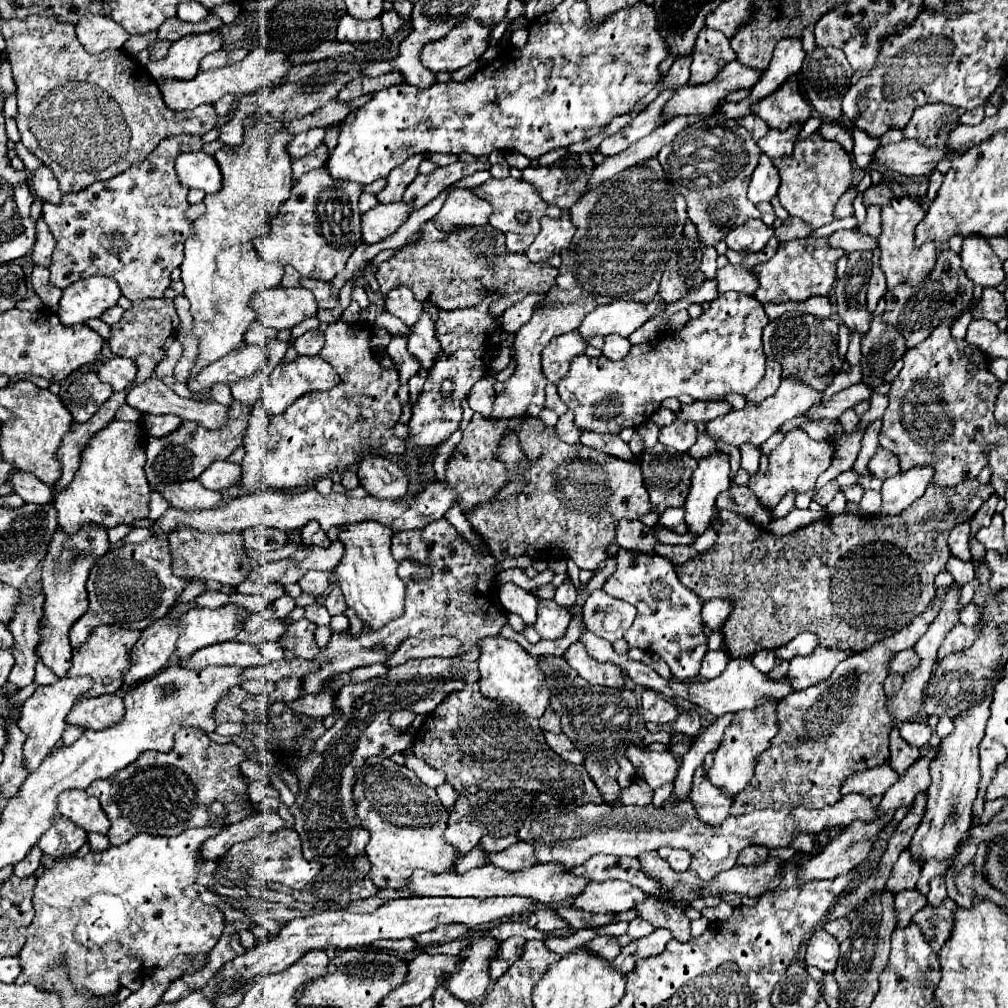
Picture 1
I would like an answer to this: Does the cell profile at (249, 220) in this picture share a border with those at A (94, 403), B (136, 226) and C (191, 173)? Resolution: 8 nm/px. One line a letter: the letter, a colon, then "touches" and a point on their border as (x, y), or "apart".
A: apart
B: touches (184, 243)
C: touches (220, 174)

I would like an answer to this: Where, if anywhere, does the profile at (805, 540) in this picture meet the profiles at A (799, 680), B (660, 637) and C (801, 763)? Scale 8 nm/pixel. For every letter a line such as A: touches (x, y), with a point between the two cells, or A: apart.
A: touches (836, 649)
B: touches (684, 584)
C: touches (895, 632)

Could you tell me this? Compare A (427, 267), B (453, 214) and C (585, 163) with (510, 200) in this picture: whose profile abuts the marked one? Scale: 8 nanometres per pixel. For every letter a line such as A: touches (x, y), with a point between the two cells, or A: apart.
A: touches (496, 228)
B: touches (484, 200)
C: touches (540, 195)

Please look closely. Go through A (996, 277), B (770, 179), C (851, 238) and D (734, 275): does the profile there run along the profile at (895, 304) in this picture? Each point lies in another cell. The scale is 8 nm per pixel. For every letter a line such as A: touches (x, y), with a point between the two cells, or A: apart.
A: touches (964, 270)
B: apart
C: apart
D: apart

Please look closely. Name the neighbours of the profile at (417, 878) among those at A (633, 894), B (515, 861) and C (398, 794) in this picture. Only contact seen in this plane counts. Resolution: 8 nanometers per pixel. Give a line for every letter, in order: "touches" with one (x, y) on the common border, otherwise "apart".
A: touches (580, 893)
B: touches (512, 871)
C: touches (427, 871)

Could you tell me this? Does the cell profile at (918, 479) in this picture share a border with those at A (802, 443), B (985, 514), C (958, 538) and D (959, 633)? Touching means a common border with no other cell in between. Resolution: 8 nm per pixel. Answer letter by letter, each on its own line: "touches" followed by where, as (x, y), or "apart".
A: apart
B: apart
C: apart
D: apart

